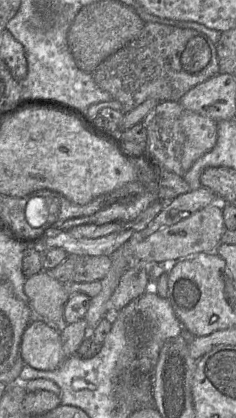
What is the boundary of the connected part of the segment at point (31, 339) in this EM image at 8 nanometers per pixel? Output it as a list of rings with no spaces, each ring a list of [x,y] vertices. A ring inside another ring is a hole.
[[[34,318],[24,331],[21,356],[25,364],[36,370],[54,370],[67,358],[60,332],[40,318]]]

